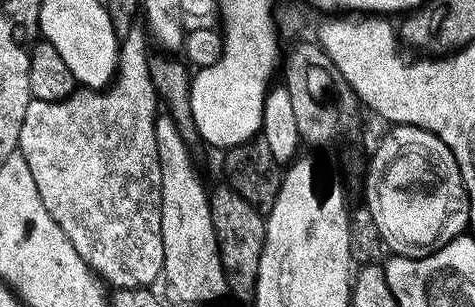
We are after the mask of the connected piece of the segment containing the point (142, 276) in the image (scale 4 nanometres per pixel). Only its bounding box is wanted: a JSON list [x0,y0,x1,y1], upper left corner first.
[17,25,165,289]

